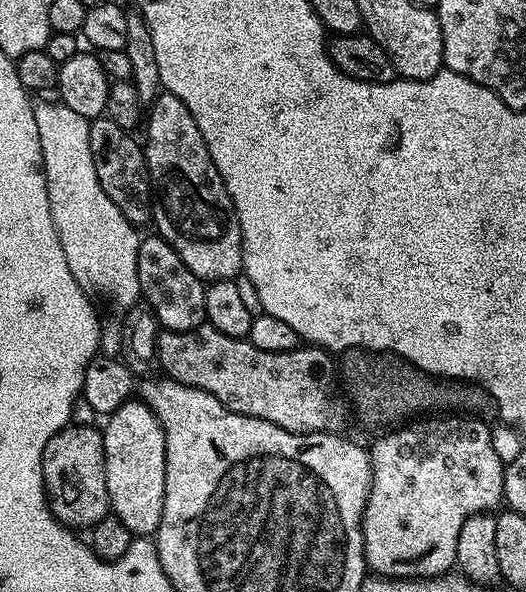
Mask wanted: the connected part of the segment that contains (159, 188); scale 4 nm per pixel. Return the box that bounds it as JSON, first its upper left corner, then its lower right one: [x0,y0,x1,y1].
[143,90,242,282]

